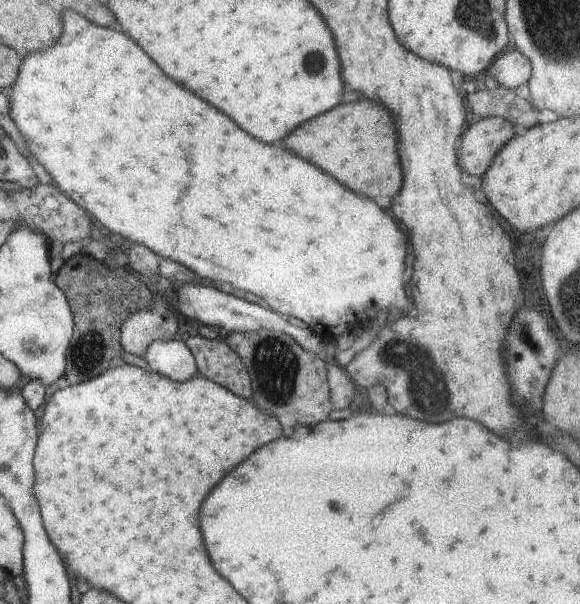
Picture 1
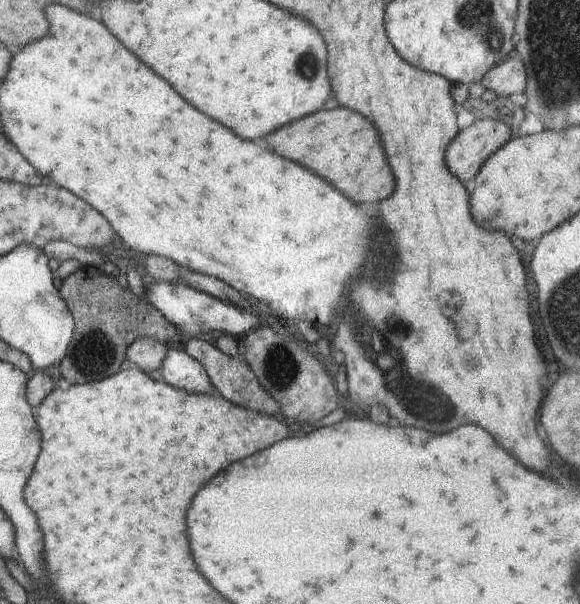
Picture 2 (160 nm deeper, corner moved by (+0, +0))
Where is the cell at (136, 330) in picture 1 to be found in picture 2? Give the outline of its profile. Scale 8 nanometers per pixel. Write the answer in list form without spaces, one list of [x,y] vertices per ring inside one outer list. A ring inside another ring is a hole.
[[[142,337],[128,347],[127,359],[147,374],[154,370],[161,370],[166,353],[166,345],[160,344],[156,339]]]

